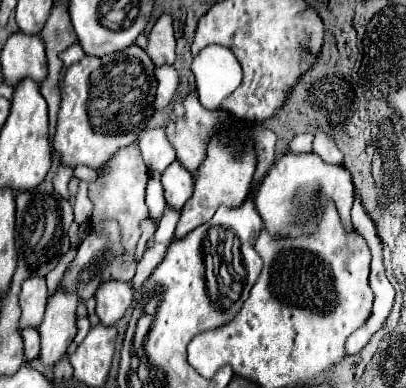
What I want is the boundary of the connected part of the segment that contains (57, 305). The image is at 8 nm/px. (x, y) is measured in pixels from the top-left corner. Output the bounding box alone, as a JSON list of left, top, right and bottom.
[39,288,79,368]

